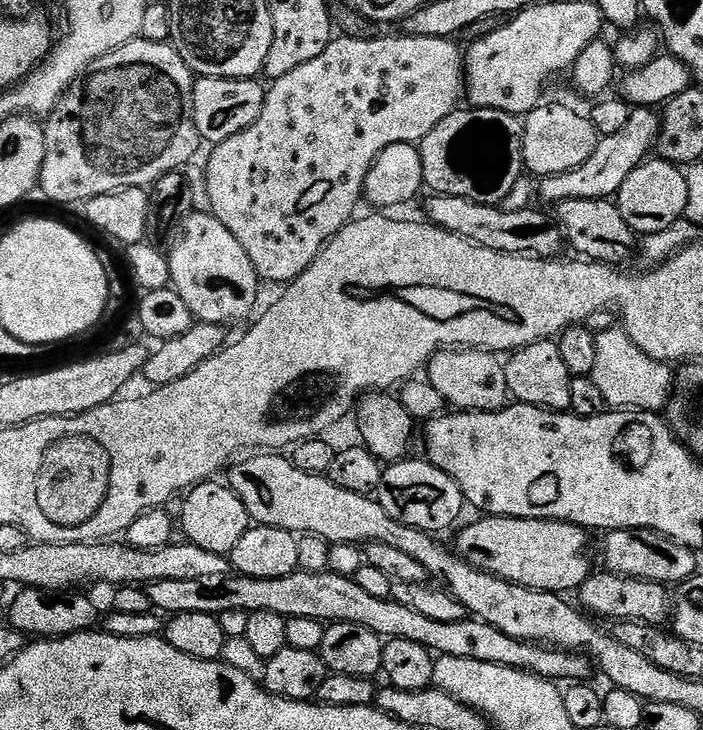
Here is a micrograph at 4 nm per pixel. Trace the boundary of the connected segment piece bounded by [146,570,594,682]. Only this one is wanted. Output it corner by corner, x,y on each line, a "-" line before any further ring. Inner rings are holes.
298,570
286,578
270,578
269,580
259,580
239,574
209,574
206,578
169,578
167,582
154,582
147,585
146,591
153,609
160,614
168,612
169,617
195,612
205,612
211,616
220,617
226,610
246,610
248,613
270,610
285,618
297,616
334,624
366,626
366,630
374,630
374,634
378,634
381,638
418,642
422,646
426,646
433,654
454,658
474,658
474,662
494,662
498,666
520,668
523,672
532,672
536,676
541,676
543,680
553,682
584,682
589,679
588,675
594,672
591,659
580,652
570,652
547,644
537,644
530,640
515,640
510,638
510,634
502,634
502,630
475,618
465,618
458,622
434,622
434,618
425,618
424,615
402,606
394,599
373,598
371,594
366,594
366,590
362,590
362,586
358,586
356,579
351,576
339,576
329,571
302,572

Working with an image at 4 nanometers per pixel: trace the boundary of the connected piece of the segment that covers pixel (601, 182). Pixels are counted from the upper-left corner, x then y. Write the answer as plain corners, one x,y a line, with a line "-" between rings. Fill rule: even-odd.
633,107
630,122
626,122
618,134
600,136
594,154
590,154
582,166
574,166
574,170
566,170
562,174
543,177
538,184
539,199
549,200
552,206
570,198
612,200
622,182
626,182
626,178
630,178
636,167
645,163
655,149
656,139
660,136
660,117
661,113
656,108

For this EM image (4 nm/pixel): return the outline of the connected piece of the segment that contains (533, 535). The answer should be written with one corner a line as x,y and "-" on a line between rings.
485,515
483,518
476,518
473,524
468,524
460,532
460,537
454,543
454,551
457,556
467,560
468,563
474,565
478,570
489,572
491,576
500,576
504,580
508,580
511,584
517,584
523,588
533,588
539,592
554,592
557,594
575,593
584,583
586,578
591,576
594,571
594,565
588,561
588,536
589,533
578,527
576,524
569,524
566,520
527,520
526,518
514,518
513,516
490,516

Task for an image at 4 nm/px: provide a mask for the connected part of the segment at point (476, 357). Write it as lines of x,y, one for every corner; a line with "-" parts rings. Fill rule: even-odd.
445,348
428,361
426,376
442,394
445,405
465,412
498,412
510,400
504,365
497,353
482,348

